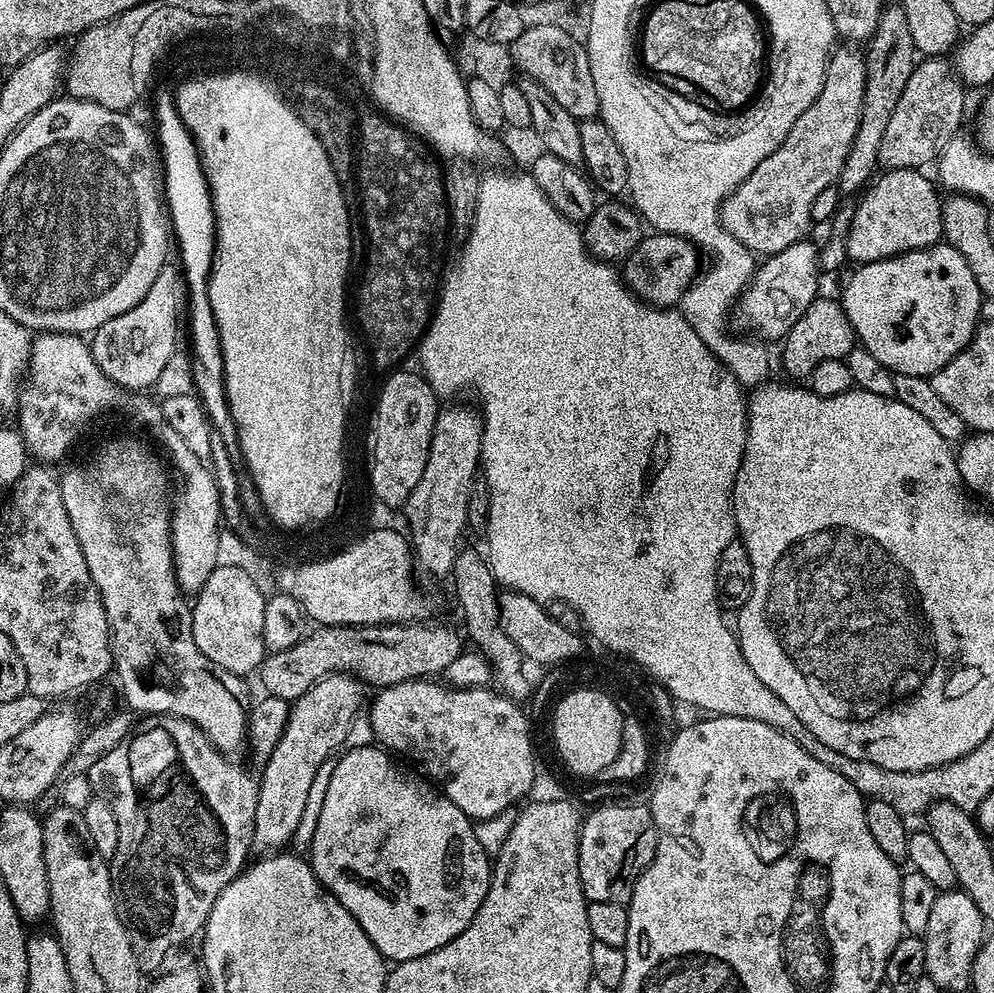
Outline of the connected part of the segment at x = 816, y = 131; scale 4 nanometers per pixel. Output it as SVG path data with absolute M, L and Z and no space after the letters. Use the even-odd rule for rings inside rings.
M844 46L848 48L837 47L835 51L829 55L828 65L826 66L826 74L822 82L822 90L818 94L818 98L814 98L814 102L806 110L806 114L802 114L802 118L798 118L798 122L794 122L794 126L790 126L790 134L786 134L786 138L782 142L782 146L778 146L778 150L774 150L774 154L770 154L770 158L762 158L762 162L758 162L758 166L754 166L754 170L750 174L750 178L743 180L733 192L730 193L722 202L720 207L720 224L724 229L738 242L742 242L742 246L746 246L746 250L750 250L757 257L767 258L778 254L782 250L786 250L786 246L794 246L797 242L805 239L809 235L808 227L813 227L811 218L811 206L814 198L817 197L822 190L837 183L843 163L846 162L846 156L850 152L851 143L854 142L855 131L858 130L860 118L860 105L863 102L864 82L865 82L865 57L859 52L856 53L852 46Z

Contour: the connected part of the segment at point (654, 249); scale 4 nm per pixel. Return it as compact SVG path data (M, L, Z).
M651 233L645 235L628 256L622 268L622 278L628 288L652 307L675 307L692 286L698 270L699 251L678 235Z

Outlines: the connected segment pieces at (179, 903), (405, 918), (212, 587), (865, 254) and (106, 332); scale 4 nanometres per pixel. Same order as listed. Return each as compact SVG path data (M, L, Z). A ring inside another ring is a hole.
M149 715L144 724L144 729L133 731L128 739L123 740L118 746L94 766L90 766L87 777L92 787L93 793L99 799L114 810L114 818L118 822L118 850L114 850L114 858L110 862L112 869L112 893L116 899L116 909L118 918L122 918L122 926L126 926L126 934L130 938L130 946L134 950L134 958L138 962L141 973L155 973L160 963L168 956L171 948L176 948L179 944L187 942L191 936L199 937L204 931L204 923L208 920L210 910L222 894L222 890L235 876L240 875L242 869L249 863L250 853L252 852L252 835L254 834L254 810L258 810L258 790L260 785L255 775L251 776L244 768L239 768L236 764L231 764L229 757L225 753L218 751L211 742L208 741L208 735L198 727L197 724L191 724L186 718L177 716L158 716Z
M352 746L347 751L340 761L337 759L332 764L334 774L330 777L330 786L326 786L326 802L322 802L322 814L318 814L318 827L314 830L310 849L310 863L314 874L322 882L322 886L330 890L330 894L334 894L338 902L342 902L342 906L350 910L350 914L354 914L358 926L366 930L366 938L374 942L385 961L399 962L430 954L458 938L458 934L462 934L462 930L470 926L474 914L478 914L492 884L493 865L490 863L490 857L484 853L482 846L478 846L473 821L469 820L466 814L462 814L462 810L458 810L458 806L454 806L454 802L450 802L450 798L446 798L439 787L433 786L423 775L399 768L395 764L397 761L379 746Z
M221 563L206 578L202 590L191 605L194 642L206 658L222 672L247 678L259 669L266 649L262 638L262 614L265 593L260 593L256 580L236 564Z
M889 168L881 171L871 186L863 189L859 197L861 200L855 205L856 213L849 230L847 257L849 261L856 260L857 265L869 264L891 256L901 256L903 252L930 248L934 244L941 243L944 234L942 196L936 193L937 185L935 183L932 185L924 175L923 171L915 168Z
M166 262L154 286L150 286L146 298L142 298L138 306L126 310L126 314L118 314L118 318L110 318L110 322L91 333L94 362L98 362L102 374L129 390L151 389L166 362L170 362L178 350L176 311L183 300L185 303L186 281L183 271L177 265L175 268L172 262Z

